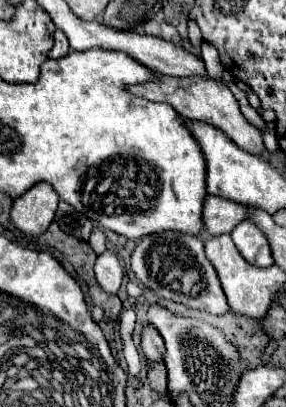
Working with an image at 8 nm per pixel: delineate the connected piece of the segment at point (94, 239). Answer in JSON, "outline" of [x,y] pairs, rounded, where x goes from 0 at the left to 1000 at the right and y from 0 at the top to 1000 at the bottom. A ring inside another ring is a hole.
{"outline":[[[325,563],[325,577],[318,577],[318,587],[311,587],[311,602],[325,607],[325,617],[339,622],[339,627],[353,627],[360,617],[367,617],[367,577],[360,577],[360,568],[353,563]]]}

